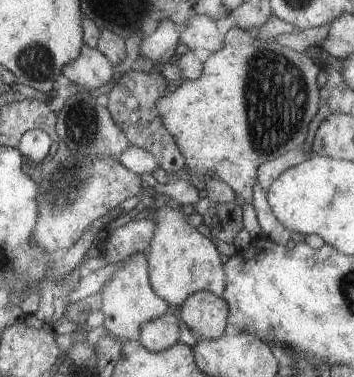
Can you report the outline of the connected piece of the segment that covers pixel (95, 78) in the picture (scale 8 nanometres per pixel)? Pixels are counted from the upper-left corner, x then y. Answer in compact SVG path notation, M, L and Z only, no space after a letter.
M84 45L74 61L64 66L62 74L83 90L94 90L106 84L112 76L110 61L96 49Z

